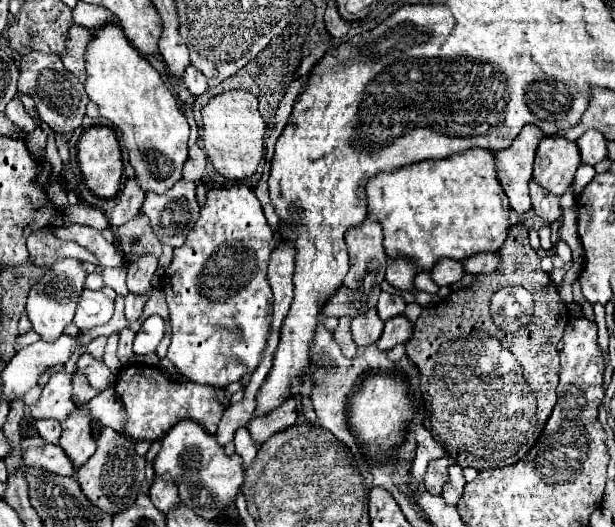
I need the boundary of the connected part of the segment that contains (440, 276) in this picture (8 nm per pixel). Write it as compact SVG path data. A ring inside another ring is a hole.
M454 259L440 261L440 263L432 269L432 279L434 279L434 283L438 283L438 285L452 285L452 283L460 281L464 275L466 275L464 265L462 265L460 261L454 261Z

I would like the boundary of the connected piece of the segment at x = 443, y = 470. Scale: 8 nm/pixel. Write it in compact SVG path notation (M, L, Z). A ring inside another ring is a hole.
M442 457L442 459L432 461L428 465L428 471L426 471L426 477L424 477L424 485L426 485L426 491L430 495L442 495L442 485L446 483L448 465L450 463L452 463L450 457Z

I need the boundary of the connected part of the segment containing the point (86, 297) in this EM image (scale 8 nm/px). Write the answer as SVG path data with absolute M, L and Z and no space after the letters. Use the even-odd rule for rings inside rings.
M84 289L76 307L74 325L80 331L94 329L98 325L106 325L114 313L114 301L104 297L100 291Z

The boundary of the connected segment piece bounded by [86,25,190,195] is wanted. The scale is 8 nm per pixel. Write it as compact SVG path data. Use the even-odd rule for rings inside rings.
M118 25L94 31L94 41L90 41L86 51L86 71L86 93L98 105L100 115L120 129L130 165L136 171L136 183L144 191L164 195L182 179L182 167L188 159L190 129L178 99L162 75L128 43Z

